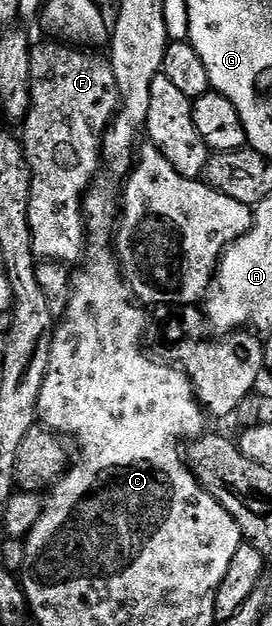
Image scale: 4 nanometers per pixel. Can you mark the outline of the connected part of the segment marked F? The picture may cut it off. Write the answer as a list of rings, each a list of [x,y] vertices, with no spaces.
[[[42,40],[30,51],[32,84],[30,111],[20,130],[22,149],[32,168],[32,196],[28,204],[28,224],[32,228],[34,257],[48,262],[78,264],[83,261],[86,244],[84,199],[86,191],[99,177],[102,161],[102,138],[118,112],[118,85],[109,61],[98,52],[67,46],[53,40]]]

